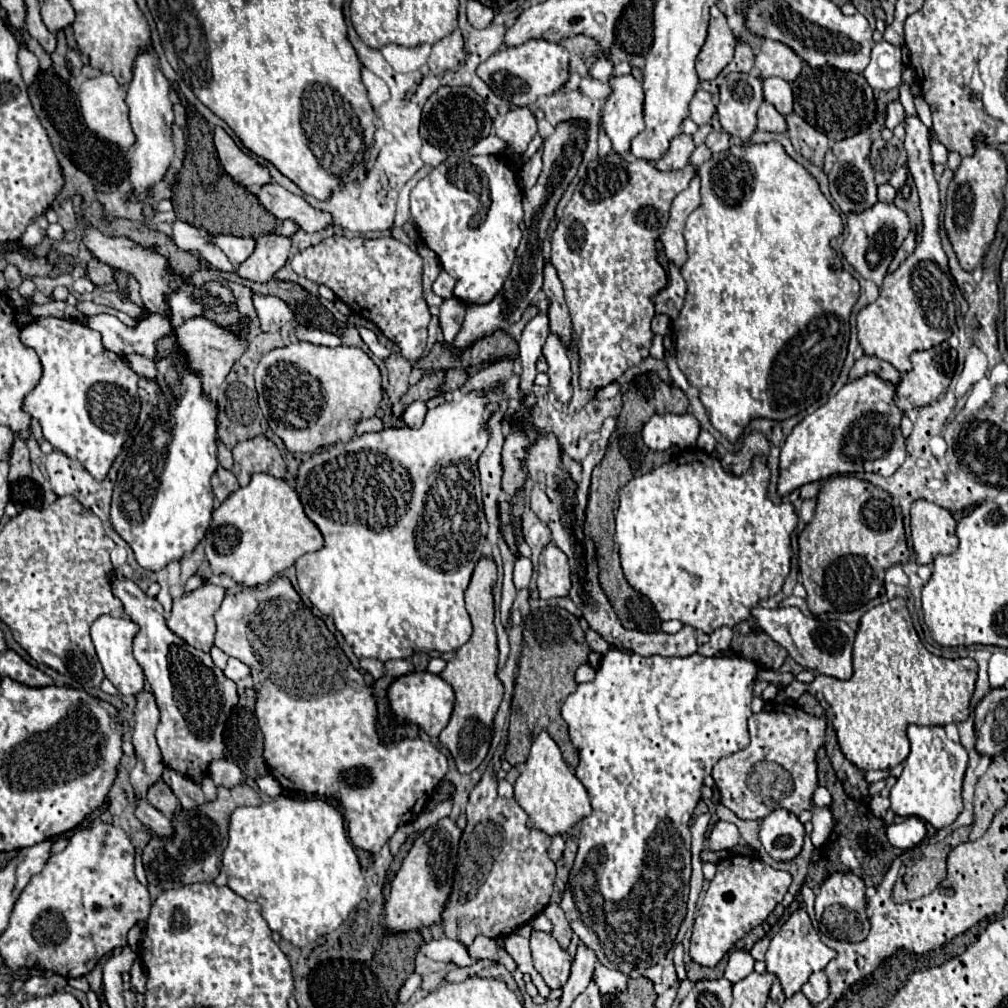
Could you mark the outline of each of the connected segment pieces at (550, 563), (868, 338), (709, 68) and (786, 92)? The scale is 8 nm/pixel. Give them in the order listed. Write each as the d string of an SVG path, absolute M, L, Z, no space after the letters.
M550 543L540 555L538 591L540 591L540 599L568 597L570 591L568 559L554 543Z
M906 117L904 147L908 151L910 173L920 195L920 209L924 217L922 239L916 245L914 253L894 273L888 273L884 277L878 299L858 313L858 339L864 347L864 353L892 363L900 373L910 371L910 355L914 351L936 347L954 333L954 327L960 329L968 311L968 303L950 275L948 257L940 239L938 181L932 171L928 139L930 135L926 125L918 117Z
M710 9L710 25L706 43L696 59L696 71L702 81L716 79L716 75L732 61L736 39L726 23L726 15L718 9Z
M778 77L762 79L762 85L764 85L764 99L768 103L772 103L782 115L792 113L792 91L784 79Z

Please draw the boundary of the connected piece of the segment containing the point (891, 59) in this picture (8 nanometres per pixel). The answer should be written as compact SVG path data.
M880 41L872 49L872 57L868 67L864 69L864 77L870 83L872 89L894 89L900 85L902 77L902 59L900 59L900 47Z

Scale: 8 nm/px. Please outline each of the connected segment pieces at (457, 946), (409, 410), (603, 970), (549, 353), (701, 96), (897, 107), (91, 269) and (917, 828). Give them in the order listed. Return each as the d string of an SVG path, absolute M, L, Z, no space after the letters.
M432 939L430 943L422 943L422 947L418 947L418 951L430 959L436 959L436 961L444 961L444 963L456 963L458 967L466 967L466 965L472 965L474 961L470 959L466 947L458 941L436 941Z
M416 401L410 407L406 407L402 419L408 427L420 427L424 423L424 415L426 415L426 403L424 401Z
M598 963L594 969L594 975L592 975L592 981L598 985L600 993L620 993L626 989L628 977L622 975L620 971L608 969L602 963Z
M550 333L546 337L546 343L542 347L542 355L546 357L548 363L548 377L550 377L550 387L556 393L560 401L570 401L570 359L566 353L566 347L562 345L562 339L558 339L556 333Z
M698 89L692 103L690 103L690 119L696 125L706 125L714 113L716 113L716 107L712 103L710 93L704 89Z
M890 101L890 103L886 105L886 121L884 121L884 125L892 131L902 119L904 119L902 103L900 103L900 101Z
M92 259L88 263L86 271L88 271L90 281L96 283L96 285L104 285L104 283L112 283L114 281L114 269L110 265L98 261L98 259Z
M888 810L883 818L886 823L886 834L890 837L890 843L894 843L900 849L912 849L916 847L924 835L926 835L926 827L918 817L908 817L902 823L894 823L893 818L895 814Z

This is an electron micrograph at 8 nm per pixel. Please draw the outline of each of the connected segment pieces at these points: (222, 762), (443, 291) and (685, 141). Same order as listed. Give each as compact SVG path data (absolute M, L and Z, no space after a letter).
M216 759L216 761L212 761L208 771L210 771L210 777L212 777L212 781L214 781L216 785L234 787L234 785L238 785L238 783L244 781L242 771L240 771L234 763L230 763L230 761L226 761L226 759Z
M442 271L438 275L438 279L434 281L434 293L440 295L442 299L452 299L454 297L454 279L446 271Z
M680 133L678 137L672 139L668 153L666 153L660 161L656 161L656 167L658 167L660 171L682 169L682 167L686 167L686 163L688 163L688 159L690 159L692 151L694 151L694 141L692 141L692 137Z

